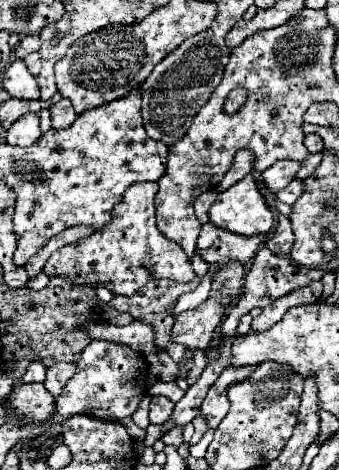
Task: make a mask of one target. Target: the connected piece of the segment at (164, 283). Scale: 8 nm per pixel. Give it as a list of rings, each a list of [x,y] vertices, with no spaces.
[[[199,278],[187,284],[173,280],[151,280],[145,288],[139,290],[139,296],[123,298],[123,310],[143,324],[153,324],[153,330],[157,332],[157,346],[165,348],[177,364],[185,354],[185,346],[181,348],[181,344],[171,342],[171,328],[175,318],[169,316],[169,308],[177,304],[181,294],[193,292],[197,284]]]

